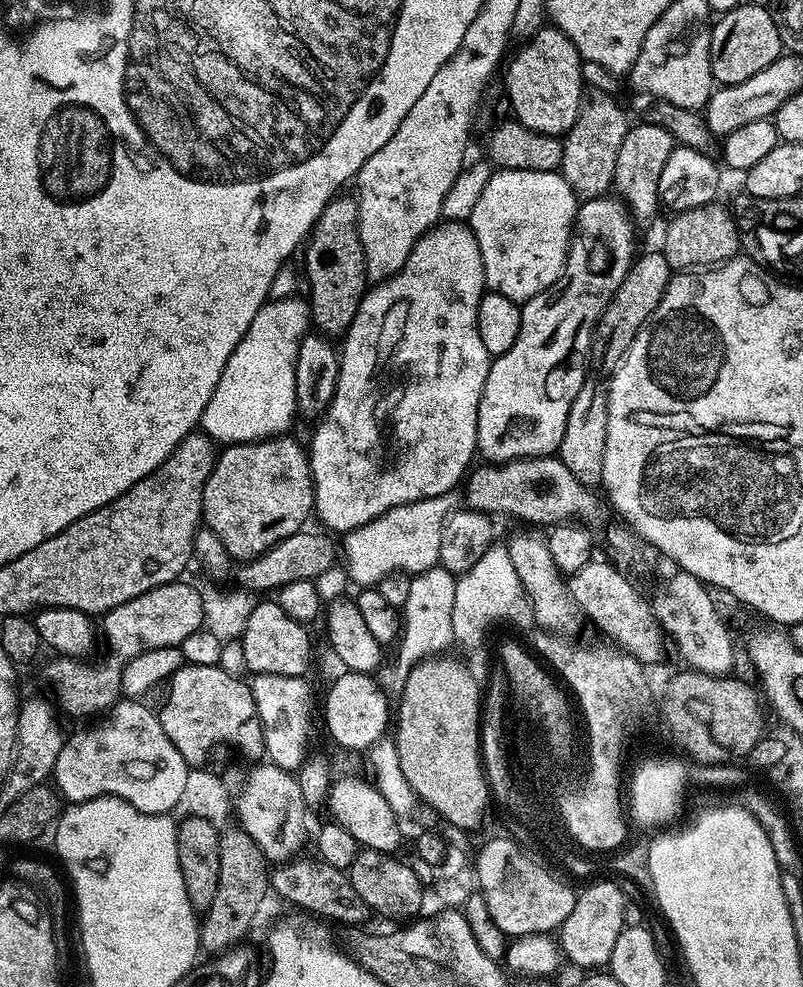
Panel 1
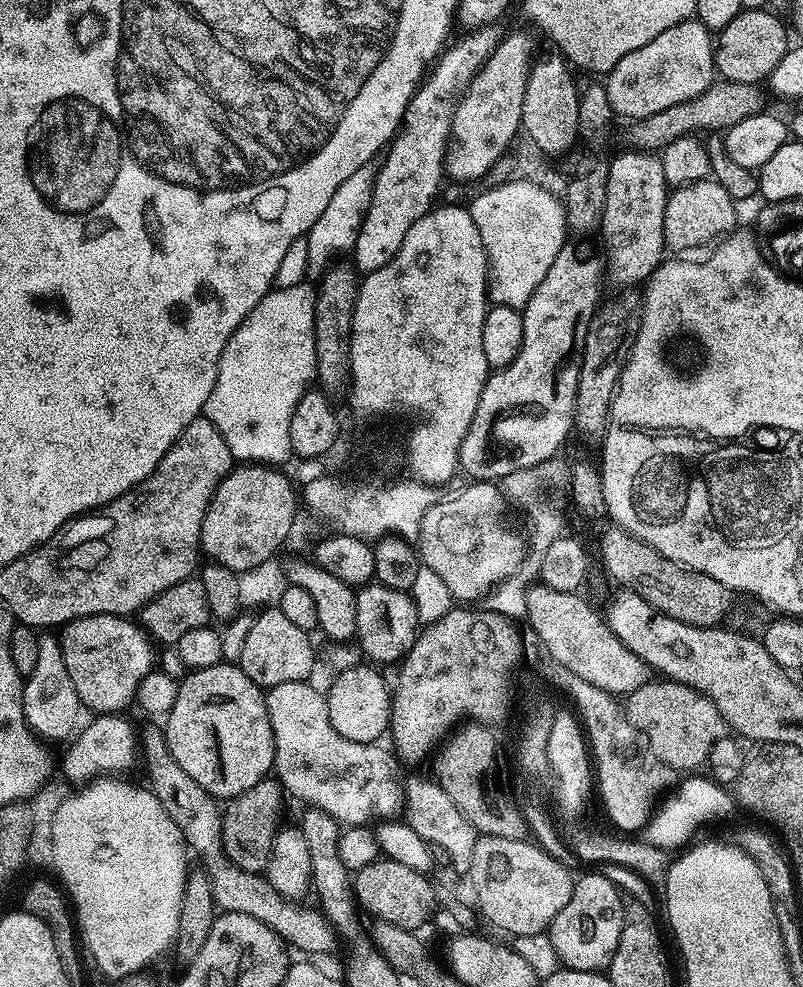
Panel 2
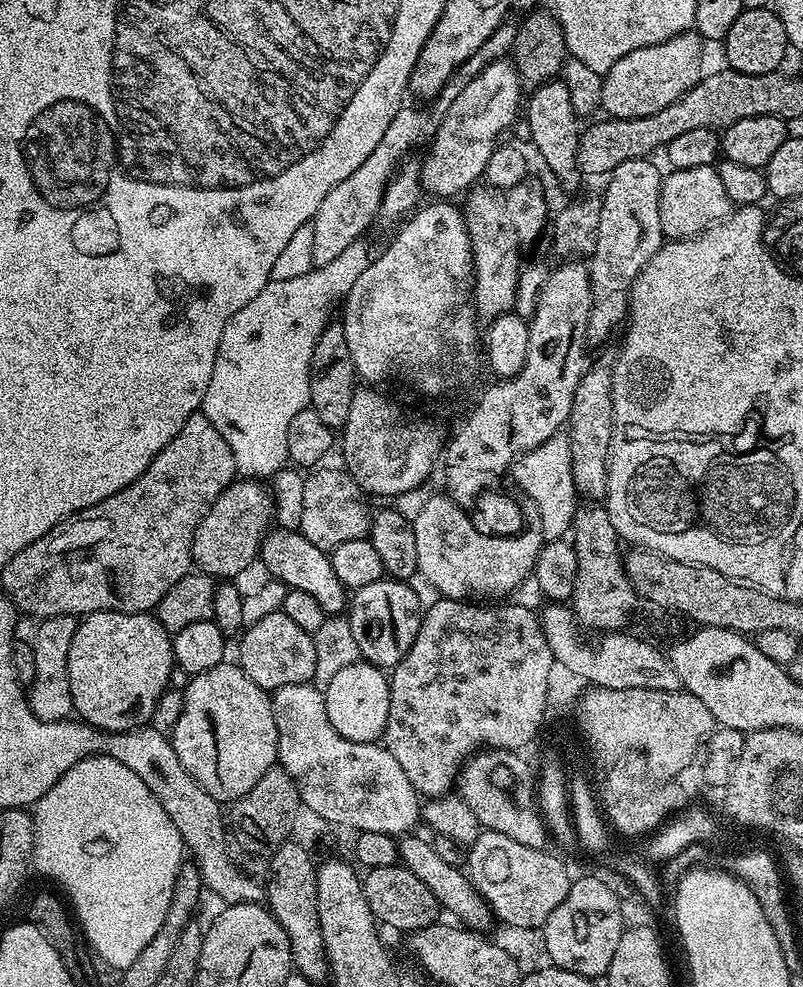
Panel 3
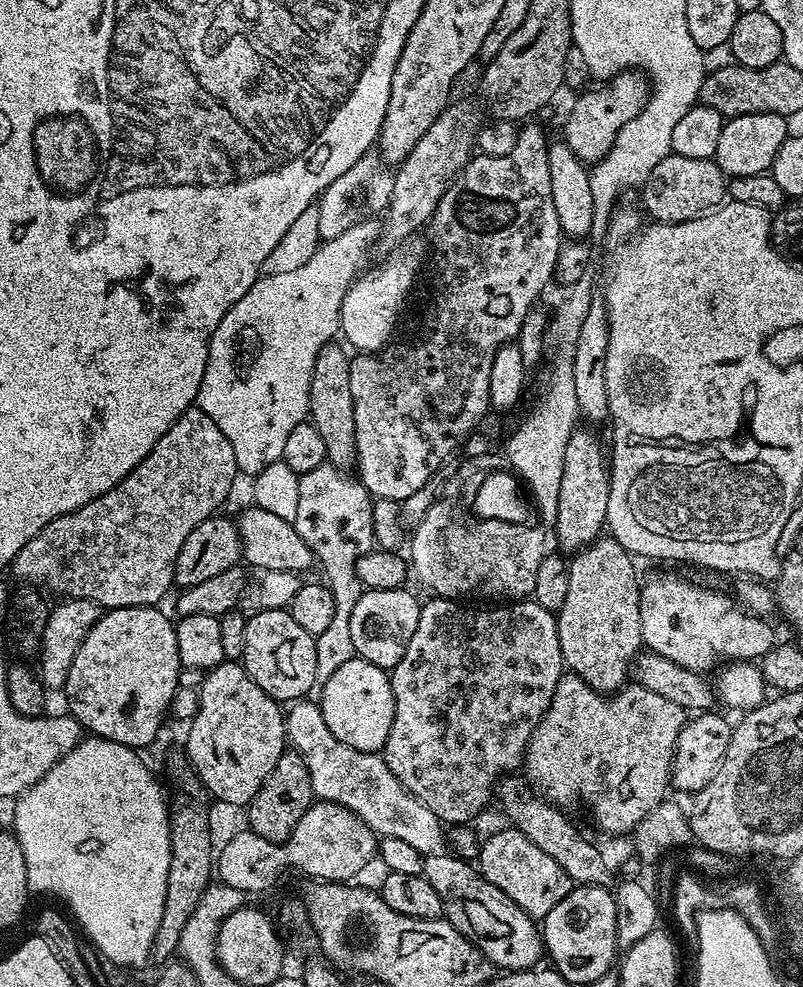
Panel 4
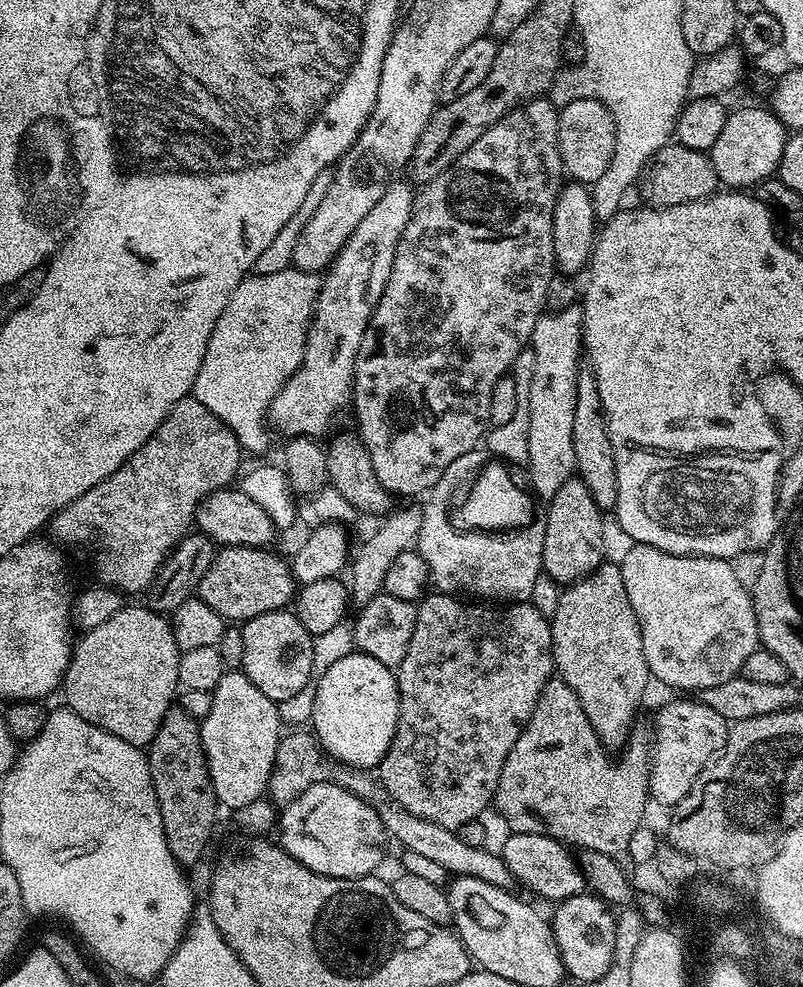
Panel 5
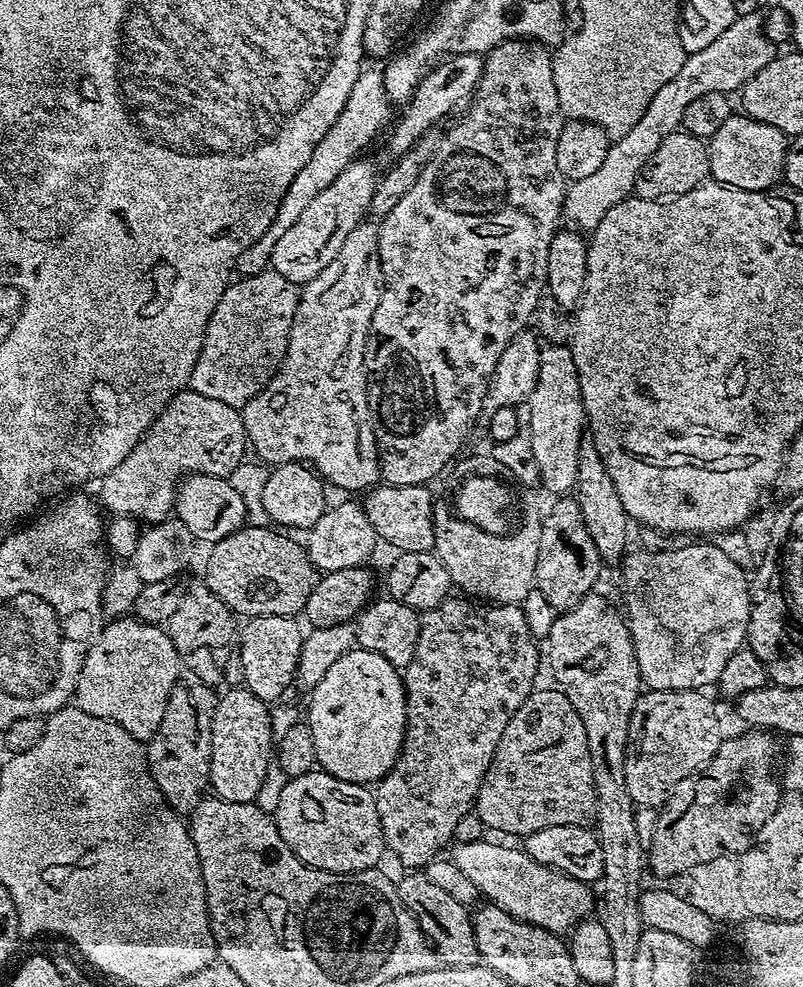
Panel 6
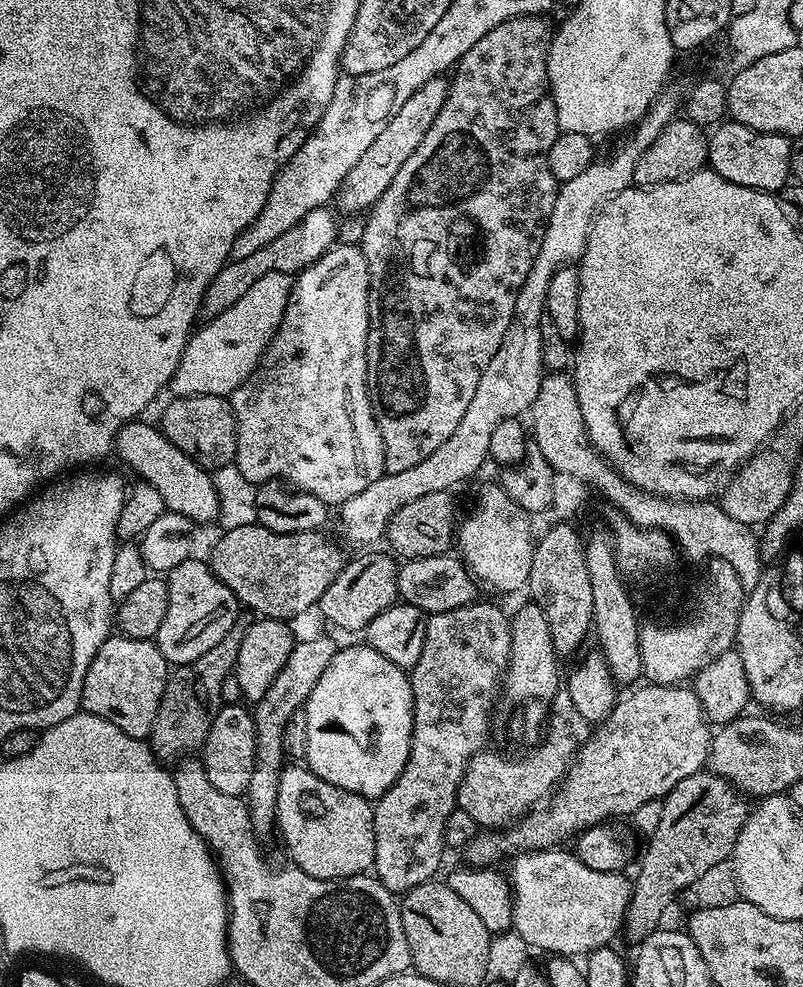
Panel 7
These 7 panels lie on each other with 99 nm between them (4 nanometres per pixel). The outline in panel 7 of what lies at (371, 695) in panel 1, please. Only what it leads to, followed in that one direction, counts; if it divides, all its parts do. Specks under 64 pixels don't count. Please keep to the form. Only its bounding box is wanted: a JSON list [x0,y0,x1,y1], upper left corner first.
[302,642,412,798]

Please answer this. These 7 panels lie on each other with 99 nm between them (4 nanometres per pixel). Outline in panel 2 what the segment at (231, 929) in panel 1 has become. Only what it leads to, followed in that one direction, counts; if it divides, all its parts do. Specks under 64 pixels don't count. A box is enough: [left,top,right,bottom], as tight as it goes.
[221,778,284,875]

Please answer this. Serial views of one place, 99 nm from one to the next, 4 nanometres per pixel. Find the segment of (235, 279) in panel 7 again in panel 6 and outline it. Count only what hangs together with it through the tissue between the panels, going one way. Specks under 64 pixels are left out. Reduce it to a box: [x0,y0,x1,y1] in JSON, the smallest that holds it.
[271,158,378,286]

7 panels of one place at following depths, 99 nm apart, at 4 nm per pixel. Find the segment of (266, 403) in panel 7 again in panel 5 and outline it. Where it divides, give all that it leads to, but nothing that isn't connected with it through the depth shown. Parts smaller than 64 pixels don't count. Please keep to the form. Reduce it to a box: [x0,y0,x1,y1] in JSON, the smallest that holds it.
[266,178,413,438]

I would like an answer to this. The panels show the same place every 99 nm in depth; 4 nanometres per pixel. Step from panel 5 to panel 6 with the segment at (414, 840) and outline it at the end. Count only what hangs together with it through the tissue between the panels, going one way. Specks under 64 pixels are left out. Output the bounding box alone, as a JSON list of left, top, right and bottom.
[450,838,593,934]

